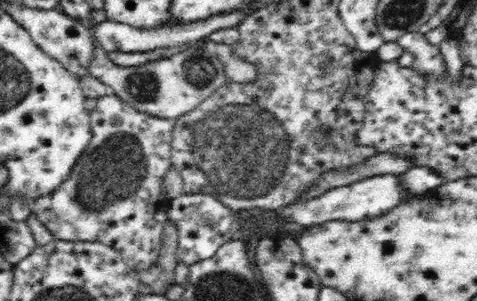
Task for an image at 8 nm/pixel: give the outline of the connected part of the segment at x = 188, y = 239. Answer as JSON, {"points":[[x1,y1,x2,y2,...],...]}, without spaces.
{"points":[[182,193,169,200,167,221,176,227,178,237,177,259,186,265,210,258,225,243,237,238,237,224,232,218,233,211,222,204,215,195]]}

